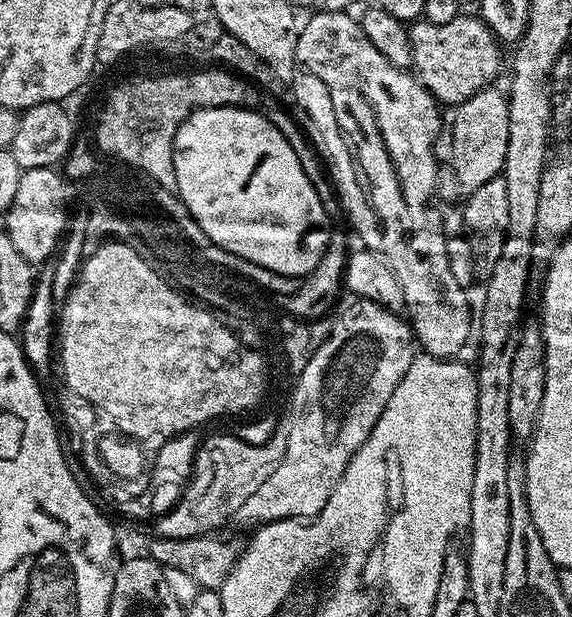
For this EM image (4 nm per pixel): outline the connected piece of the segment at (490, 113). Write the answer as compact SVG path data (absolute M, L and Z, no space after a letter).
M495 86L484 87L453 111L447 164L457 175L460 193L469 195L486 181L498 177L508 151L509 112L508 97Z

